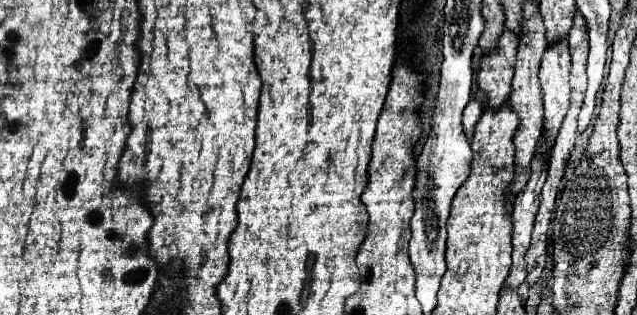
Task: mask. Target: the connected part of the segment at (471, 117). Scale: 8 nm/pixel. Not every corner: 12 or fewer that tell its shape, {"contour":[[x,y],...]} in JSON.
{"contour":[[476,95],[464,109],[462,125],[472,139],[474,125],[482,117],[482,103]]}

